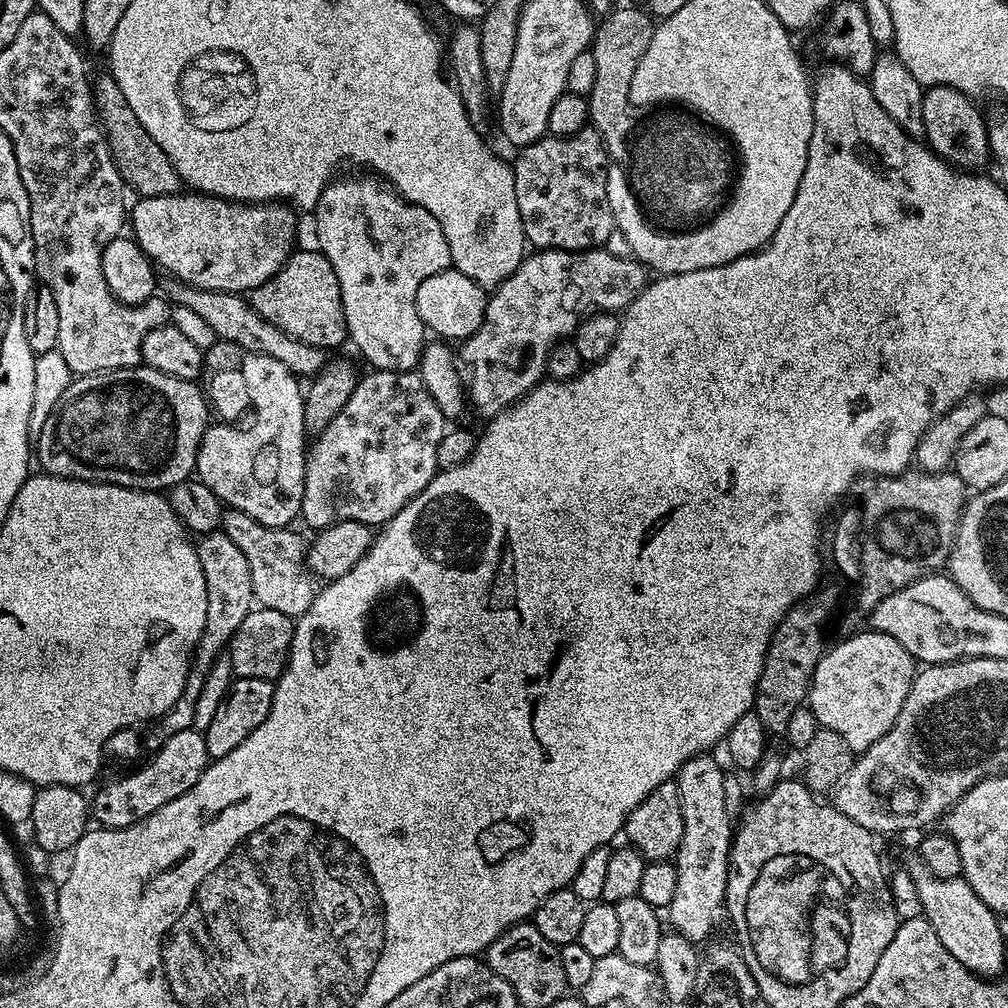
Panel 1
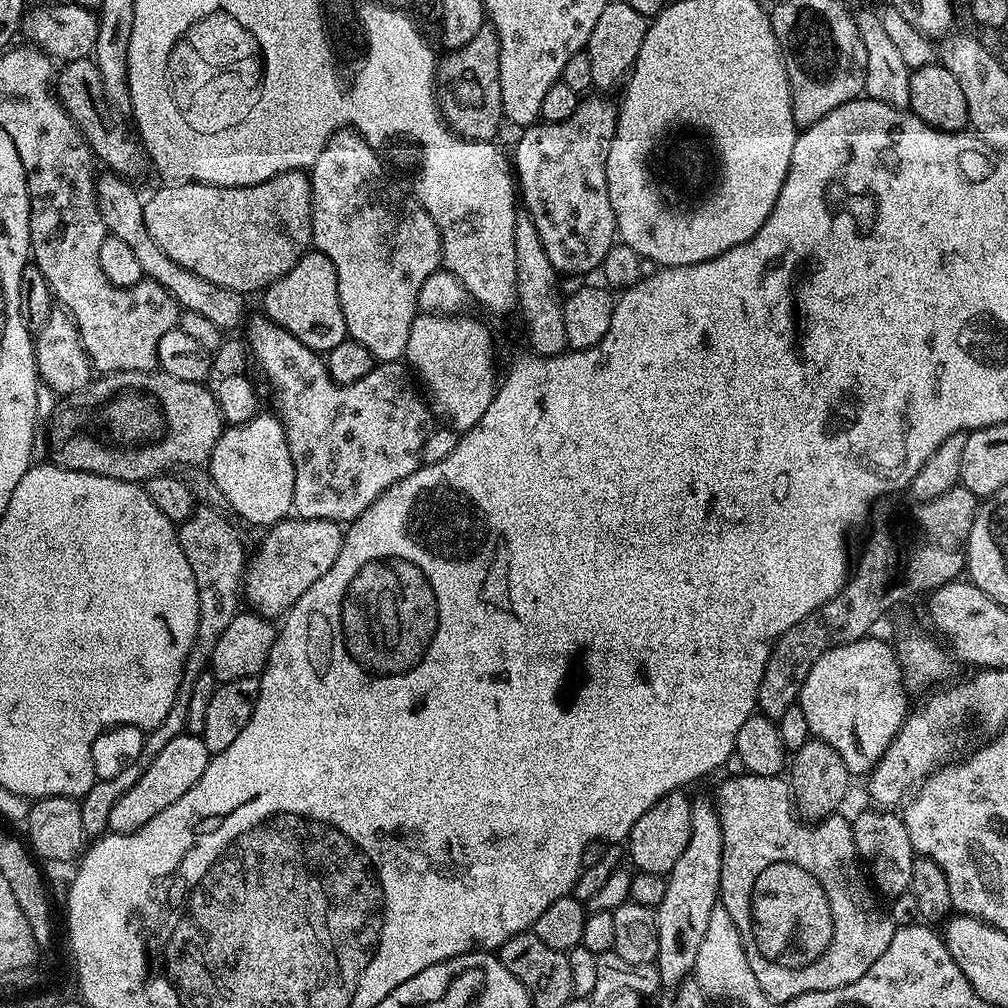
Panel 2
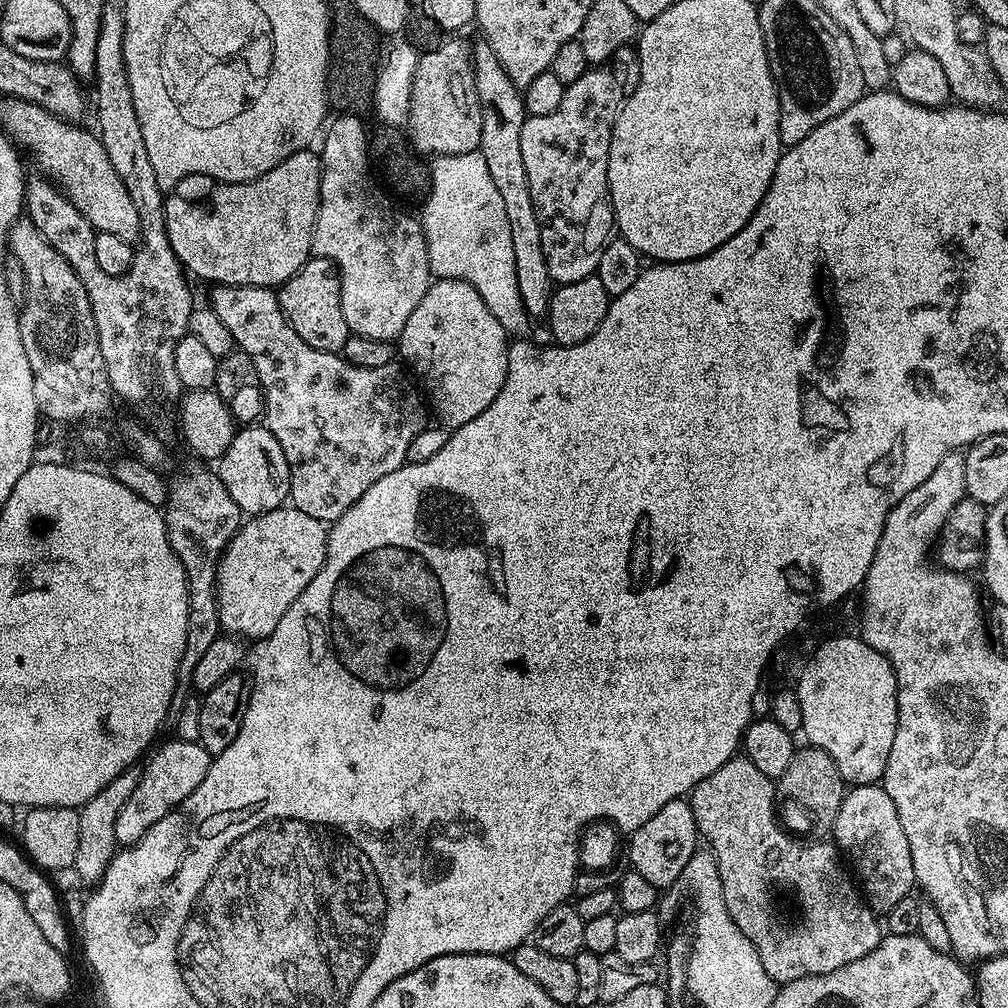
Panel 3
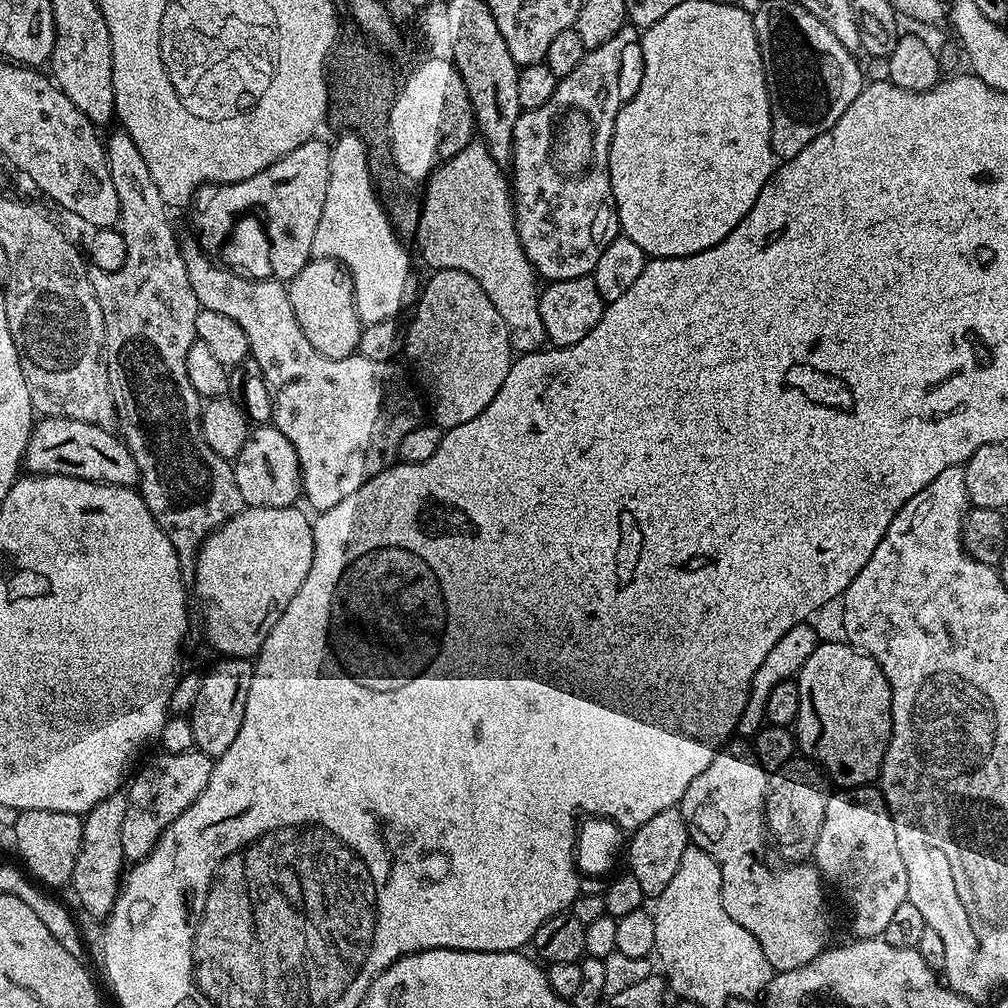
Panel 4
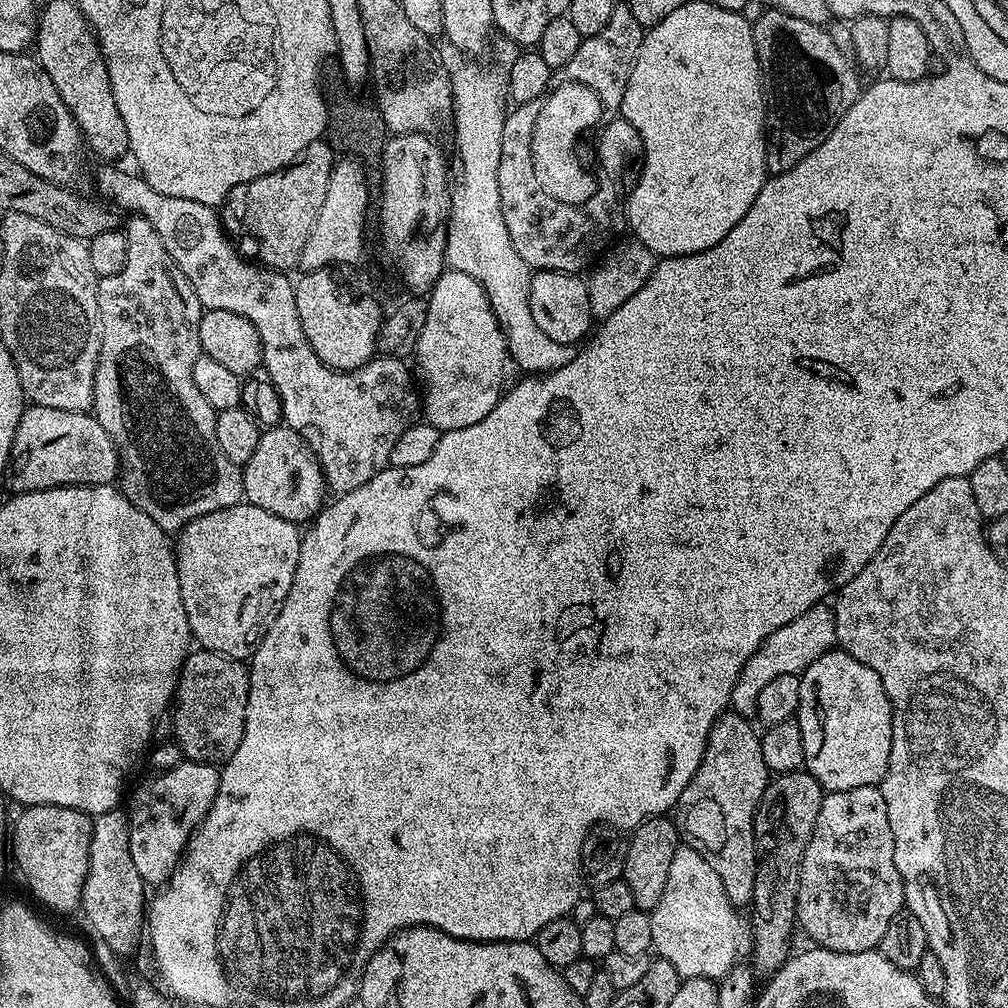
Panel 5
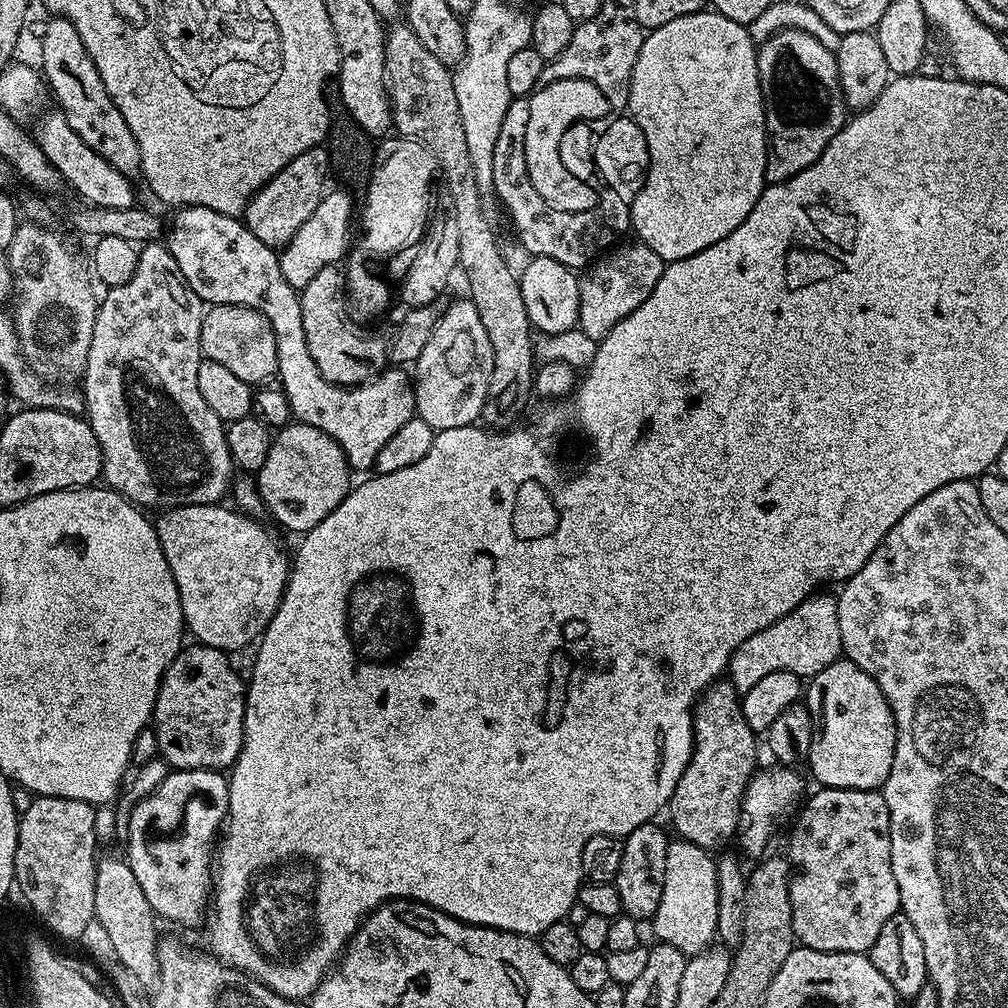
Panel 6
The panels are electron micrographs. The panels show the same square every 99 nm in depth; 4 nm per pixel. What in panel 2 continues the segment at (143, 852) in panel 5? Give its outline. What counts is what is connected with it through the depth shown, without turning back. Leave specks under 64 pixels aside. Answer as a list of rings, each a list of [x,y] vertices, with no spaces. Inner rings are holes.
[[[185,734],[174,738],[174,742],[169,742],[162,749],[162,754],[158,754],[158,758],[154,758],[154,762],[150,762],[150,766],[144,769],[142,778],[138,778],[138,782],[134,782],[134,786],[130,786],[130,790],[126,790],[126,794],[122,794],[118,802],[114,802],[107,831],[130,834],[146,826],[146,822],[150,822],[154,814],[162,814],[166,806],[174,806],[174,802],[178,802],[178,798],[182,798],[182,794],[186,794],[186,790],[190,790],[190,786],[194,786],[194,782],[202,778],[209,759],[210,753],[201,737]]]

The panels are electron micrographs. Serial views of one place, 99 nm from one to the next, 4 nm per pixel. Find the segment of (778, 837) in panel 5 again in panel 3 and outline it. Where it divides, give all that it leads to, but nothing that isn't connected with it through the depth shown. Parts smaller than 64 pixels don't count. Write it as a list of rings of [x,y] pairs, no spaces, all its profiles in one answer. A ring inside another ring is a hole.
[[[811,746],[797,747],[786,774],[778,778],[778,792],[782,799],[778,804],[778,816],[787,831],[800,838],[824,838],[831,833],[838,818],[838,810],[844,801],[846,785],[834,766],[834,758],[826,750]]]

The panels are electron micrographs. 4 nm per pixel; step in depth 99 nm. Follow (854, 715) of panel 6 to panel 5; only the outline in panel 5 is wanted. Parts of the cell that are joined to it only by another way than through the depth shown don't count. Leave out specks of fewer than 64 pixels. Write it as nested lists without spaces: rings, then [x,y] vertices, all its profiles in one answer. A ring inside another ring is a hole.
[[[843,650],[822,653],[799,677],[800,705],[796,708],[794,719],[800,727],[805,757],[810,758],[806,764],[807,771],[812,773],[825,793],[879,785],[888,769],[892,745],[892,707],[882,686],[882,678],[878,678],[878,674],[870,670],[870,666],[858,662],[858,658]],[[816,724],[820,724],[820,745],[817,748]]]

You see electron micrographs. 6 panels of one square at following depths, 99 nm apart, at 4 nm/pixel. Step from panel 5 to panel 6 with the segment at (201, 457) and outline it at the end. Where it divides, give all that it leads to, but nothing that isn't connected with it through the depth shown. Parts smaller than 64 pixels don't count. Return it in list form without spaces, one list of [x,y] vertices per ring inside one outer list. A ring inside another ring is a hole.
[[[160,242],[145,243],[140,248],[134,278],[103,294],[96,310],[94,338],[90,338],[90,354],[82,377],[84,412],[102,450],[103,483],[144,510],[223,501],[234,480],[226,424],[206,406],[206,398],[198,391],[204,301],[190,290],[186,278],[182,278],[182,270],[178,270],[178,262],[174,262],[174,254]]]

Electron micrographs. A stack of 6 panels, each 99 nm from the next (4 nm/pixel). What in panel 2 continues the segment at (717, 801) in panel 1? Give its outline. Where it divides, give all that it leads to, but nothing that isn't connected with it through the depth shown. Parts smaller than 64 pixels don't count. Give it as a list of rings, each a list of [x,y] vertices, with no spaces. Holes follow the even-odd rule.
[[[711,795],[691,797],[690,842],[682,850],[682,858],[674,862],[674,870],[666,879],[666,895],[655,908],[658,922],[658,954],[656,969],[663,991],[675,993],[681,982],[694,973],[698,950],[710,926],[710,916],[720,899],[720,875],[722,874],[722,826]]]

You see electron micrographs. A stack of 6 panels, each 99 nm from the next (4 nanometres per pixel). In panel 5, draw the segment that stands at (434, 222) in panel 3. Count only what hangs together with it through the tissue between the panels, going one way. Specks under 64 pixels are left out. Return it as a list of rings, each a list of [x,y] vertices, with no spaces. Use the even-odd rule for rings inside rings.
[[[500,38],[500,39],[497,39],[497,41],[498,41],[497,44],[496,44],[496,41],[494,44],[494,52],[495,52],[495,48],[496,48],[496,60],[500,64],[494,65],[493,68],[486,69],[485,72],[478,73],[477,76],[473,78],[472,88],[474,91],[476,91],[476,108],[472,108],[472,109],[464,108],[464,109],[462,109],[460,112],[460,121],[458,121],[456,124],[456,156],[458,159],[460,159],[460,181],[457,182],[456,189],[453,190],[452,198],[450,198],[451,208],[449,210],[449,216],[448,216],[448,241],[446,242],[446,246],[445,246],[444,258],[445,258],[447,267],[449,269],[451,269],[451,271],[461,272],[462,274],[470,274],[470,278],[474,278],[475,280],[477,280],[477,282],[479,282],[480,285],[484,288],[485,292],[487,292],[488,302],[489,302],[491,311],[494,313],[495,323],[498,325],[498,328],[499,328],[498,323],[500,323],[500,328],[502,331],[504,331],[505,338],[508,339],[510,343],[512,343],[512,356],[514,359],[517,360],[518,363],[521,364],[522,367],[525,368],[523,371],[525,373],[528,373],[528,374],[543,374],[545,372],[553,372],[554,370],[558,370],[562,366],[566,366],[567,364],[569,364],[569,362],[575,358],[576,353],[577,353],[577,349],[575,347],[573,347],[573,345],[570,345],[570,344],[563,344],[562,342],[554,342],[554,338],[549,338],[547,336],[547,334],[544,333],[544,331],[539,328],[538,322],[534,322],[534,314],[530,314],[530,282],[532,281],[534,272],[533,272],[533,269],[528,267],[528,264],[526,262],[522,262],[522,258],[518,258],[518,250],[514,250],[514,242],[510,242],[510,230],[506,230],[506,218],[502,218],[502,201],[500,201],[500,199],[498,199],[498,166],[500,165],[500,159],[502,158],[502,126],[504,125],[504,117],[506,115],[506,107],[504,108],[504,104],[506,105],[506,100],[505,100],[506,77],[508,74],[508,65],[510,65],[510,64],[514,63],[514,61],[516,61],[516,58],[518,55],[518,48],[517,48],[517,45],[513,44],[512,41],[510,41],[510,40]]]

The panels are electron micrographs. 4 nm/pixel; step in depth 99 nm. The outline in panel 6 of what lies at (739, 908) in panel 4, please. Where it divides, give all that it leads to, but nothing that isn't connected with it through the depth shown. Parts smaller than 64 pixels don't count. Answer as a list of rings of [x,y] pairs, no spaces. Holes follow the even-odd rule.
[[[728,678],[713,682],[697,699],[692,713],[692,757],[674,786],[674,794],[668,801],[667,815],[672,815],[672,824],[681,840],[688,840],[707,850],[715,850],[720,844],[720,836],[737,835],[740,826],[740,804],[744,800],[744,791],[751,782],[756,765],[757,733],[752,731],[742,714],[741,693],[737,692]]]

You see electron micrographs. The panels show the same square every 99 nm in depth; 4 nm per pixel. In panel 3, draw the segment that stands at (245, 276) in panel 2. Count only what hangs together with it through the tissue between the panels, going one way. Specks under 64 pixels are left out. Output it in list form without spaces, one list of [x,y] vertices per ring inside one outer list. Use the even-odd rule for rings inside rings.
[[[315,151],[290,154],[274,170],[266,170],[253,180],[241,184],[221,183],[205,212],[184,196],[169,195],[164,201],[164,225],[170,246],[181,265],[193,277],[209,280],[212,286],[247,286],[275,289],[285,284],[313,255],[312,235],[320,205],[320,158]]]

